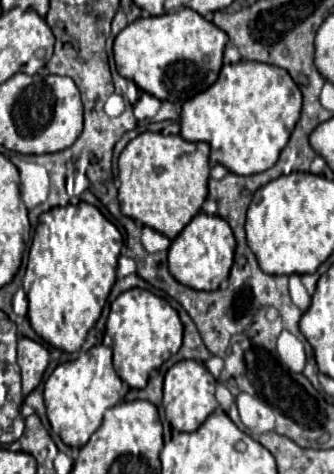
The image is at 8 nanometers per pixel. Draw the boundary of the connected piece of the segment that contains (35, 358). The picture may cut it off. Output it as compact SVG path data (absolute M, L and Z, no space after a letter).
M30 338L18 340L18 366L22 370L22 392L28 396L42 380L48 366L48 350Z

